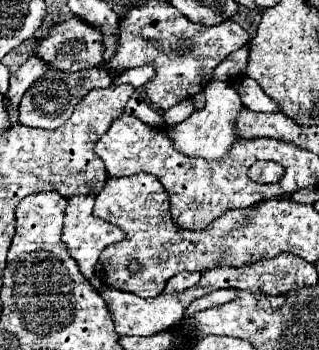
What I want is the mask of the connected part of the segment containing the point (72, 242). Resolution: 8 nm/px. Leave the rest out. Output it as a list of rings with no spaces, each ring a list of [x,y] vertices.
[[[73,196],[69,198],[67,210],[65,210],[65,226],[63,226],[63,236],[61,240],[67,246],[69,256],[77,262],[81,274],[85,278],[93,276],[93,268],[101,256],[101,252],[109,246],[109,244],[117,244],[121,240],[125,240],[125,232],[113,224],[103,222],[101,218],[93,218],[93,196]]]

